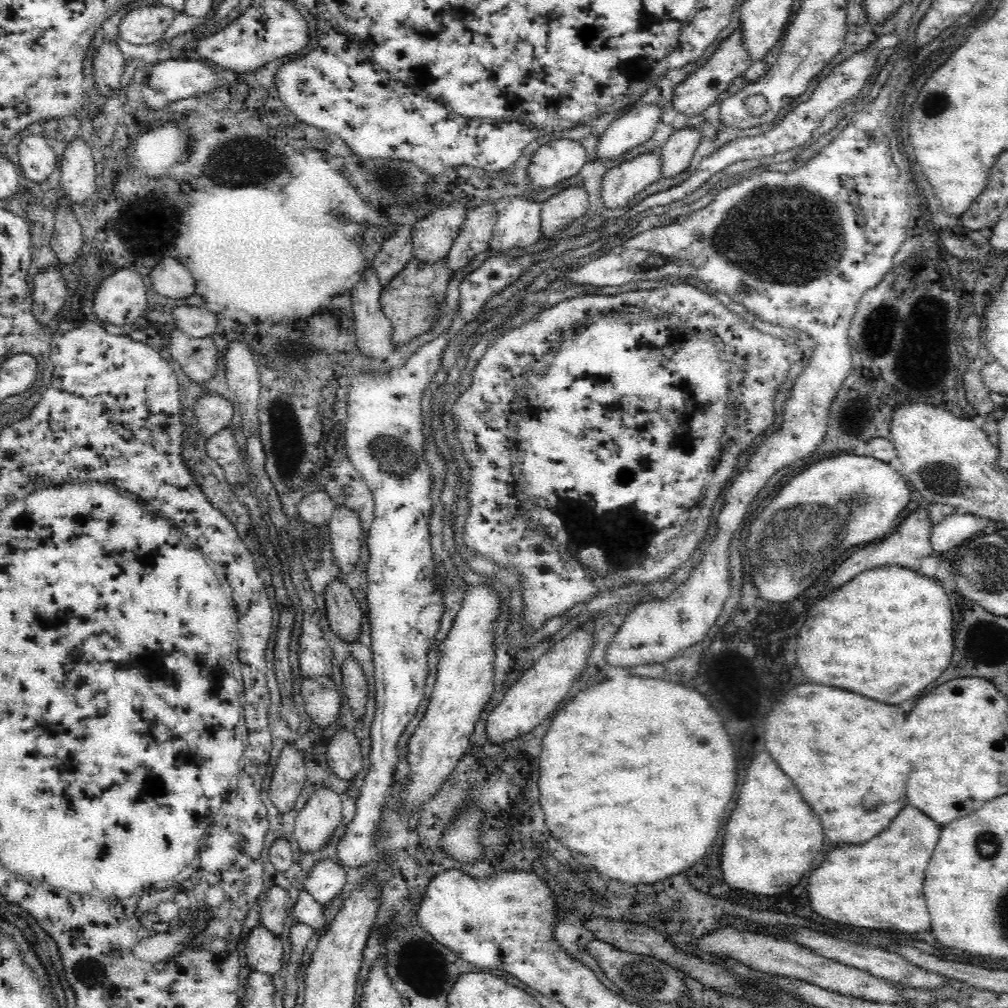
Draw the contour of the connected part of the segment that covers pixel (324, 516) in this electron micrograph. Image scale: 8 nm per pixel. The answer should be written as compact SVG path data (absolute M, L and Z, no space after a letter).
M325 490L312 491L298 502L299 515L311 526L327 526L335 504Z

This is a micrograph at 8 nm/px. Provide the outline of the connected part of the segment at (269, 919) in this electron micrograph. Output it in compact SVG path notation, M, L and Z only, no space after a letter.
M272 886L263 893L260 901L259 922L270 933L278 937L282 934L284 922L291 912L288 895L286 890L280 886Z

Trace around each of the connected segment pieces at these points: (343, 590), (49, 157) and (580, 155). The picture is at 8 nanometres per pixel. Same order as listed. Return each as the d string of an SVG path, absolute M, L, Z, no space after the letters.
M340 577L325 590L326 615L330 628L346 643L356 642L361 631L362 609L352 594L349 579Z
M32 134L18 144L18 168L32 182L44 182L58 165L58 155L43 136Z
M561 138L543 144L532 155L528 180L534 189L545 189L580 172L588 158L582 143Z

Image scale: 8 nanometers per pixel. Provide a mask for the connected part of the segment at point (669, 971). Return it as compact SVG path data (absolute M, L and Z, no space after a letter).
M598 938L588 943L586 951L598 961L600 969L604 971L604 975L614 983L618 990L624 992L626 996L634 998L632 1002L636 1002L636 1000L670 1002L687 993L687 988L685 988L680 972L668 966L668 963L664 964L653 956L618 950L614 945Z

